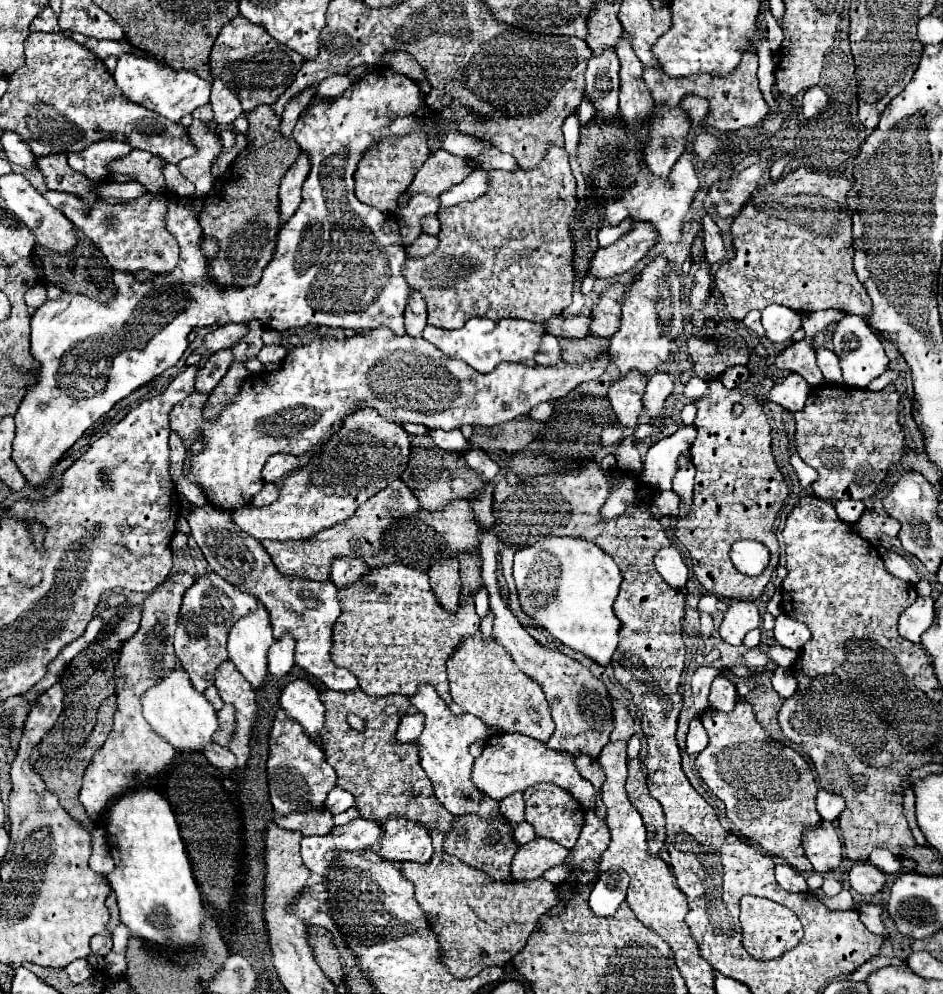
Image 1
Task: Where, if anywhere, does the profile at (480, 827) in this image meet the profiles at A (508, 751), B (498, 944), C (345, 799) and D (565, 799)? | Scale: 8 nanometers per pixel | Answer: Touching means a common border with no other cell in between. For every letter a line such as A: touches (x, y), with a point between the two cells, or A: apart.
A: apart
B: touches (469, 865)
C: apart
D: apart

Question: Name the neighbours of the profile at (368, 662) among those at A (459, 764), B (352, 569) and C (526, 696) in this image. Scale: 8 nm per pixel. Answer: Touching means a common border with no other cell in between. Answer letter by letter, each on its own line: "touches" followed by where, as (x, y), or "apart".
A: touches (440, 696)
B: touches (356, 581)
C: touches (447, 674)

